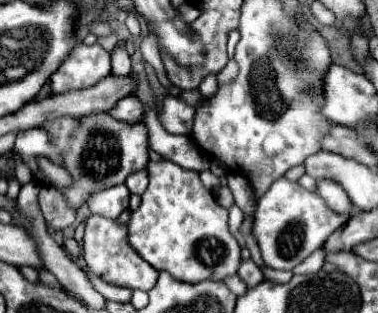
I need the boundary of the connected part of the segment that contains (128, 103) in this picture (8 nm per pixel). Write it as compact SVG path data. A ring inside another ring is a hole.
M133 95L123 97L123 99L115 105L115 109L111 109L111 115L113 115L115 119L121 119L121 121L131 123L131 125L141 121L141 113L143 113L141 103L139 103L139 99L133 97Z

